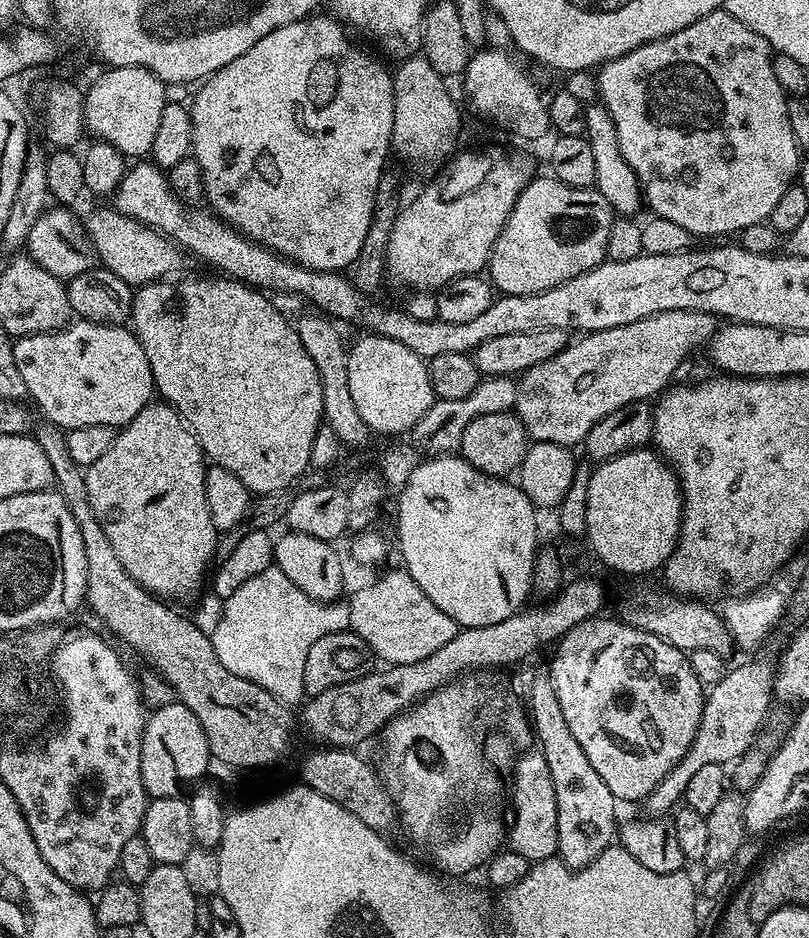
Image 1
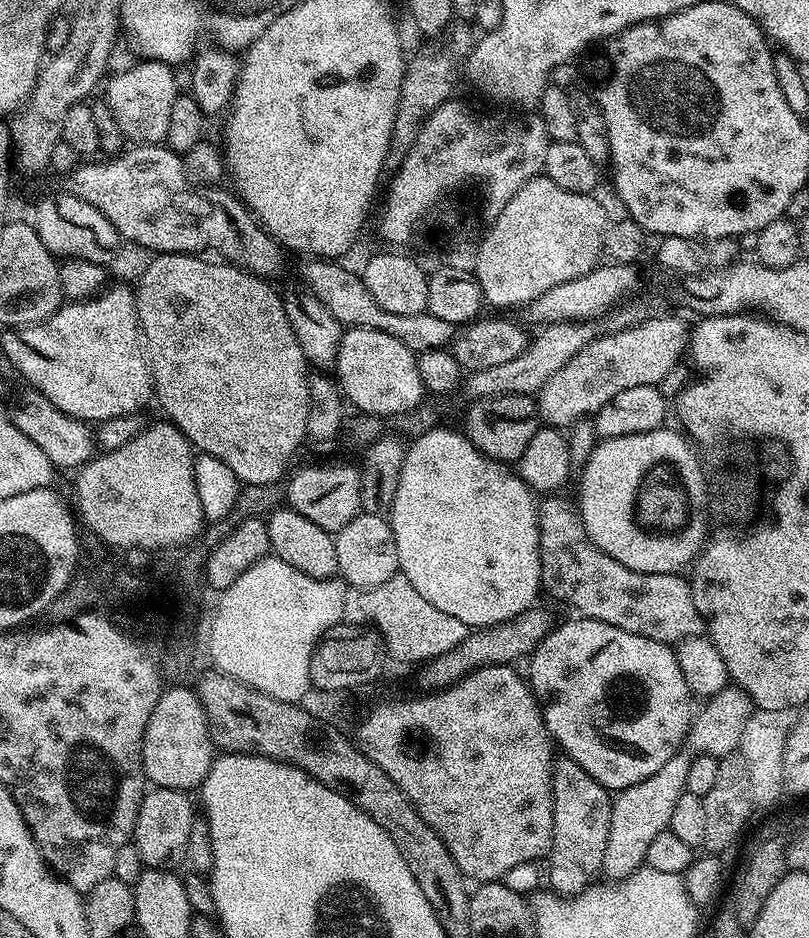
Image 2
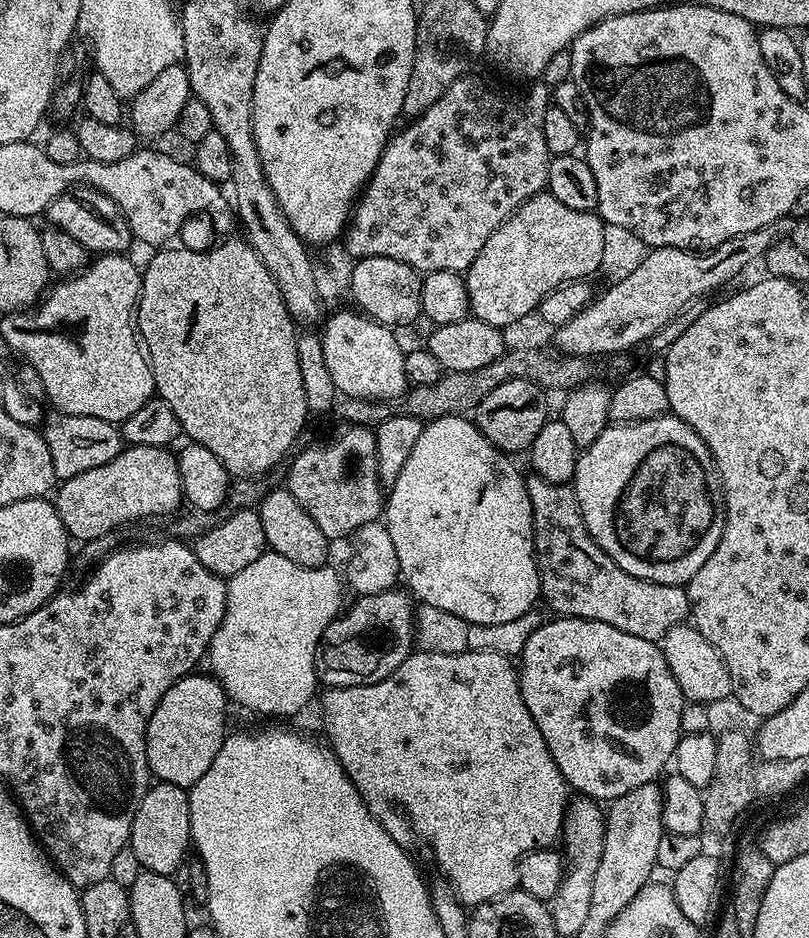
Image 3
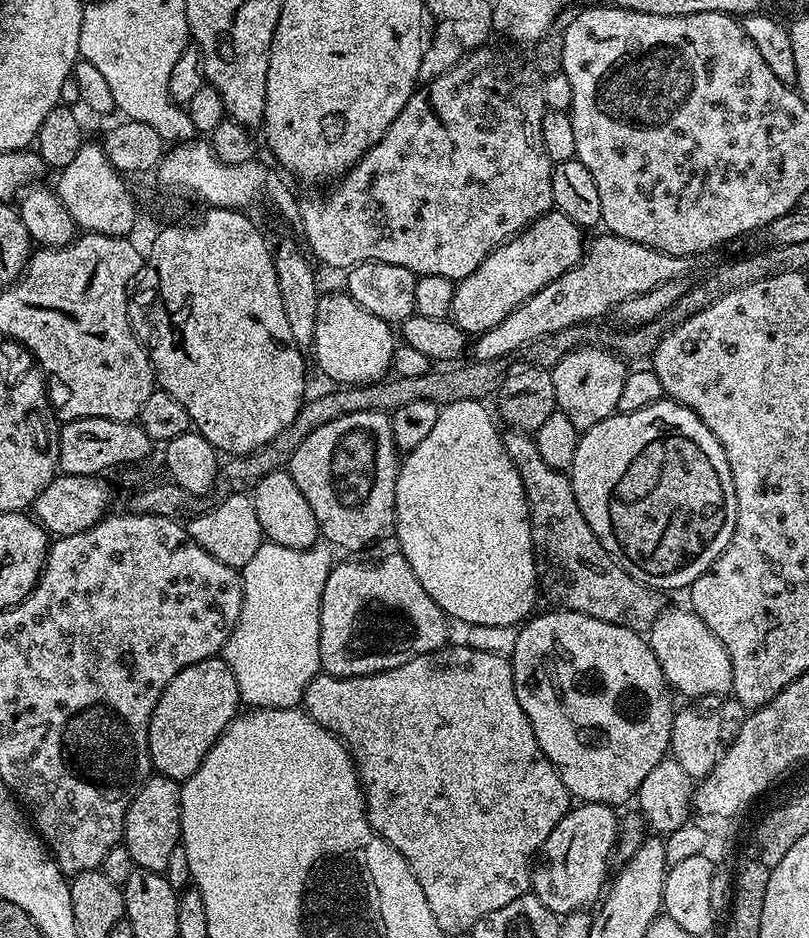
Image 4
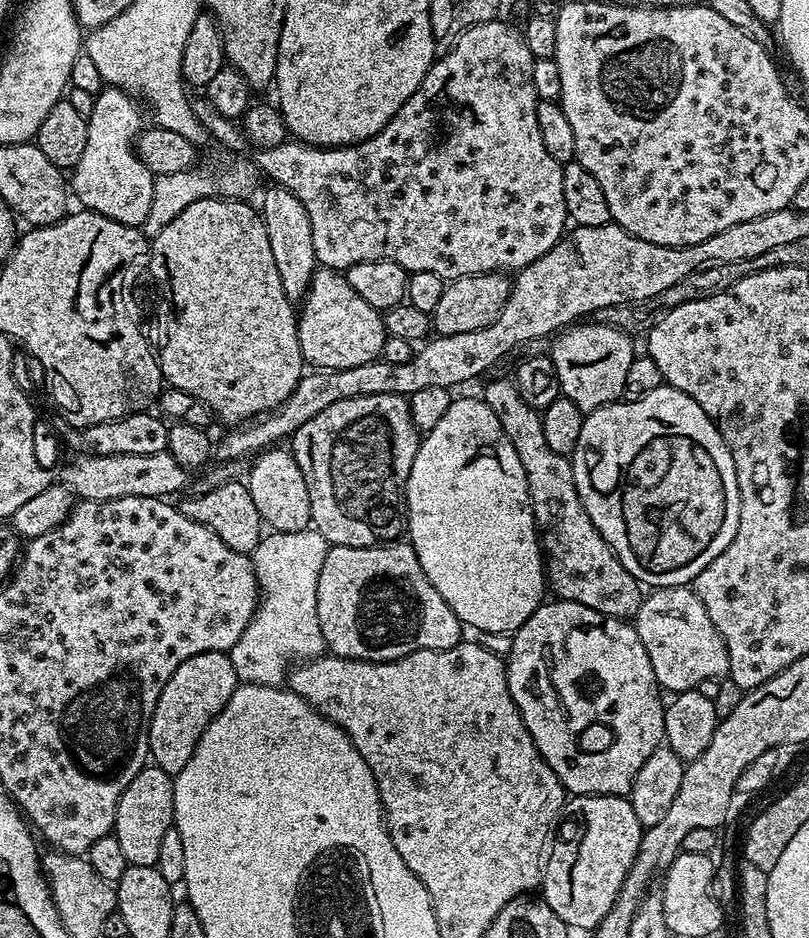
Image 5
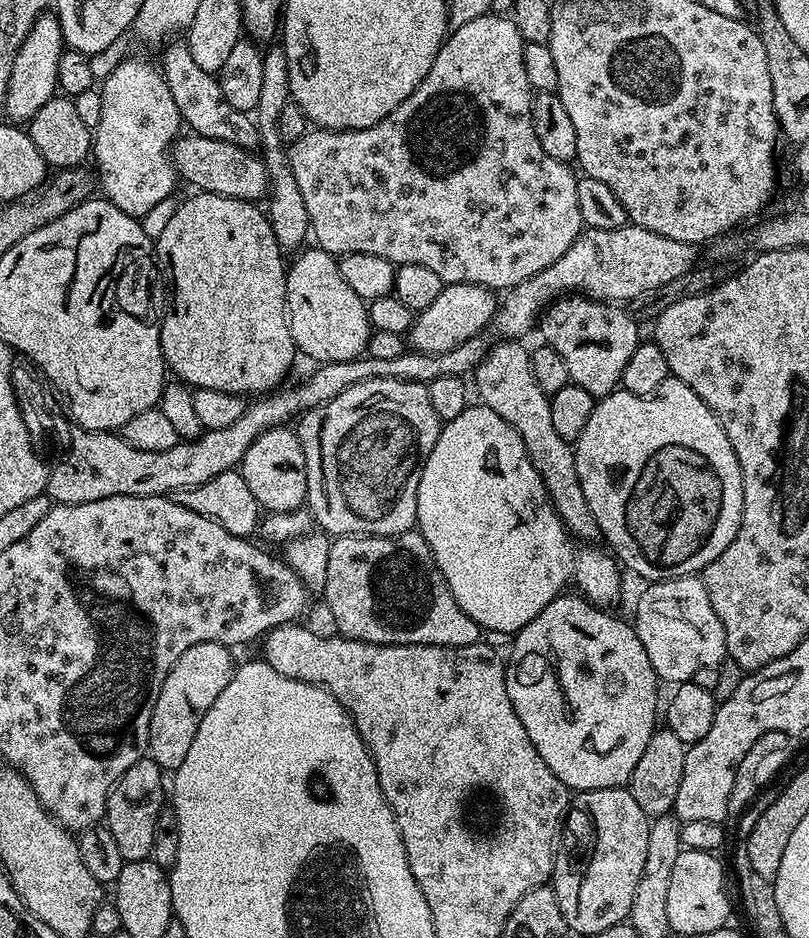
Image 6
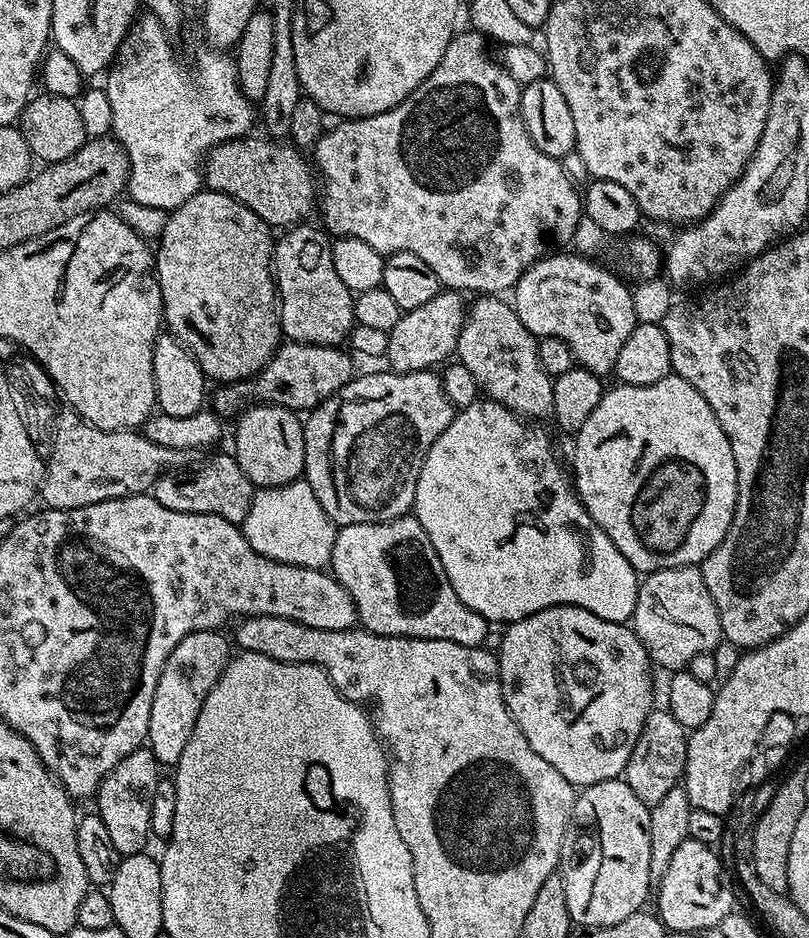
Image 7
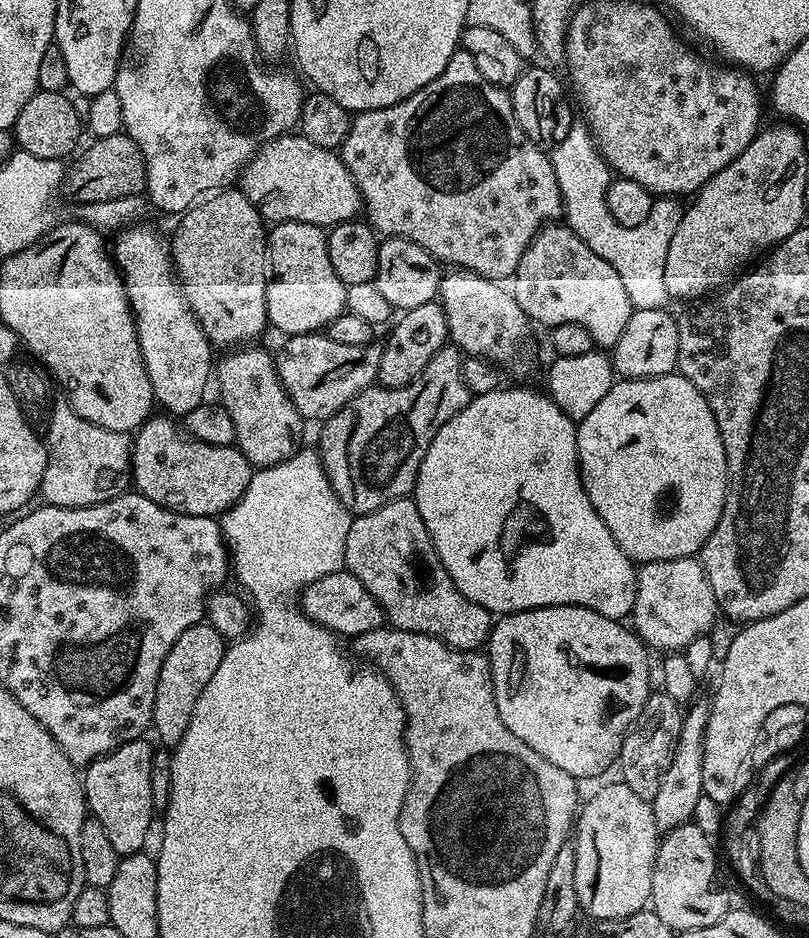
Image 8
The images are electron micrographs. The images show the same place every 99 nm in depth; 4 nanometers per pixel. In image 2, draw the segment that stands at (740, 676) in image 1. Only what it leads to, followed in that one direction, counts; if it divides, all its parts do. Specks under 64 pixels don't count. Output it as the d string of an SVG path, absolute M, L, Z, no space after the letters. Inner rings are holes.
M729 686L718 694L707 697L704 709L697 711L694 723L688 729L686 752L689 756L677 754L658 770L658 774L650 774L641 784L635 784L623 789L612 801L610 814L610 838L606 846L606 858L602 869L603 875L609 881L624 880L633 876L645 867L650 844L658 834L668 831L670 814L674 814L674 806L678 798L686 790L686 774L690 774L693 758L697 756L714 756L723 758L733 752L742 739L749 721L754 715L752 699L741 688Z

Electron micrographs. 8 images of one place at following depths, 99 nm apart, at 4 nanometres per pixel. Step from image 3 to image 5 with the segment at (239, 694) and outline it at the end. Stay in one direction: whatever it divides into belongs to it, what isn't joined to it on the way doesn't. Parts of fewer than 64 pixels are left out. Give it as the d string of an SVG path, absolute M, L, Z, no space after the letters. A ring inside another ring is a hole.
M311 526L298 530L297 532L269 531L267 534L261 535L258 546L250 553L256 581L260 587L260 599L256 605L256 613L250 618L246 630L242 630L242 638L238 638L238 642L234 642L230 653L232 665L236 671L236 678L240 684L283 685L293 671L294 666L299 665L301 662L315 660L316 657L325 655L326 649L324 639L322 638L322 626L318 626L318 574L322 574L322 562L326 562L326 554L328 553L329 547L330 545L327 538Z

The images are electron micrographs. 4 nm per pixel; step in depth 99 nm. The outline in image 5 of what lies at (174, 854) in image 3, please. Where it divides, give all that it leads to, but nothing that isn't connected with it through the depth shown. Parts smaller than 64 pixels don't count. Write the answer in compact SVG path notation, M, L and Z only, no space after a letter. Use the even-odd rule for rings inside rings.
M145 766L138 774L134 774L134 782L122 790L122 798L116 811L114 834L120 843L122 854L126 854L126 862L134 866L156 867L158 849L162 846L162 838L166 838L166 830L174 826L174 786L173 777L166 770L155 766Z

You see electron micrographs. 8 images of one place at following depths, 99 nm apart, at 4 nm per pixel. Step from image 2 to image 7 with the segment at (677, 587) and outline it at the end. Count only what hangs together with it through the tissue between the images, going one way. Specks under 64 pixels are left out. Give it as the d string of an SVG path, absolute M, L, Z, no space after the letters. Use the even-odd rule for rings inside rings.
M484 294L473 299L467 309L462 334L454 356L459 364L474 374L481 393L489 400L505 404L517 416L528 422L546 422L554 414L554 377L546 374L542 358L538 358L538 340L518 318L515 307L496 294Z

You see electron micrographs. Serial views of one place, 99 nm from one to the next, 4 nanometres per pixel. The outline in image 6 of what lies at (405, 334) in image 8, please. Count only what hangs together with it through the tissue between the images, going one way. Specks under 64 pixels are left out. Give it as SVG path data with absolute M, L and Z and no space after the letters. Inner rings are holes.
M445 284L442 294L426 310L415 313L410 329L410 344L417 352L446 354L470 338L481 335L496 315L498 296L493 289L477 284Z

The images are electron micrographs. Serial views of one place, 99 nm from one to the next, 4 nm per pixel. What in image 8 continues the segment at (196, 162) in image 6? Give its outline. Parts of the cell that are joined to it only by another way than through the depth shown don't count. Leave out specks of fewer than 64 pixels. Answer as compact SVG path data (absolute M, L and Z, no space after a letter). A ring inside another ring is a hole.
M299 134L276 136L266 142L252 156L252 161L240 171L239 191L258 210L258 214L266 222L273 225L284 222L306 222L328 230L334 224L357 219L362 212L360 191L339 155L333 149L314 146L310 138Z

